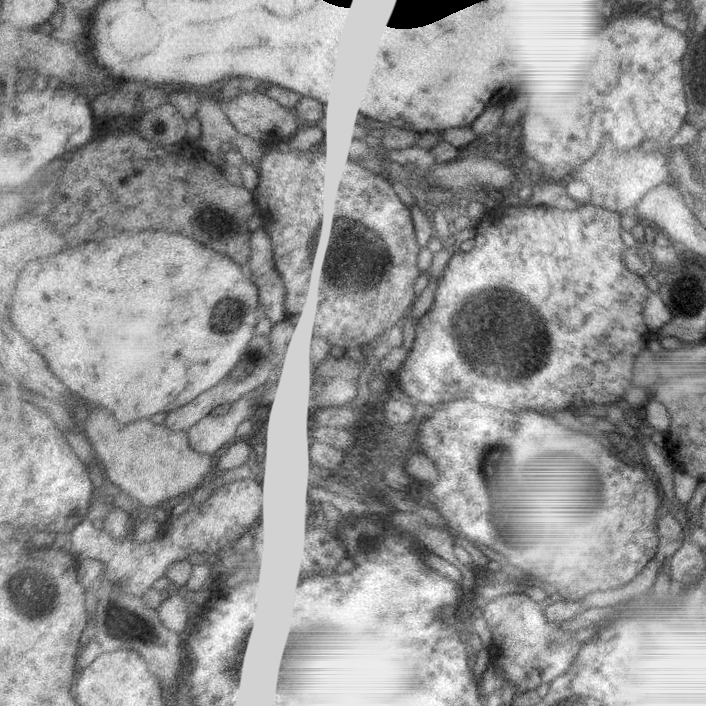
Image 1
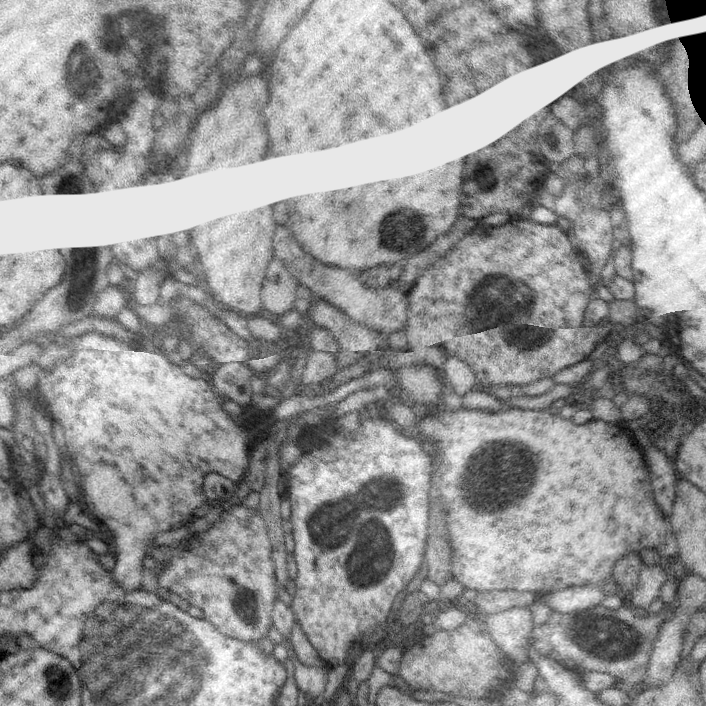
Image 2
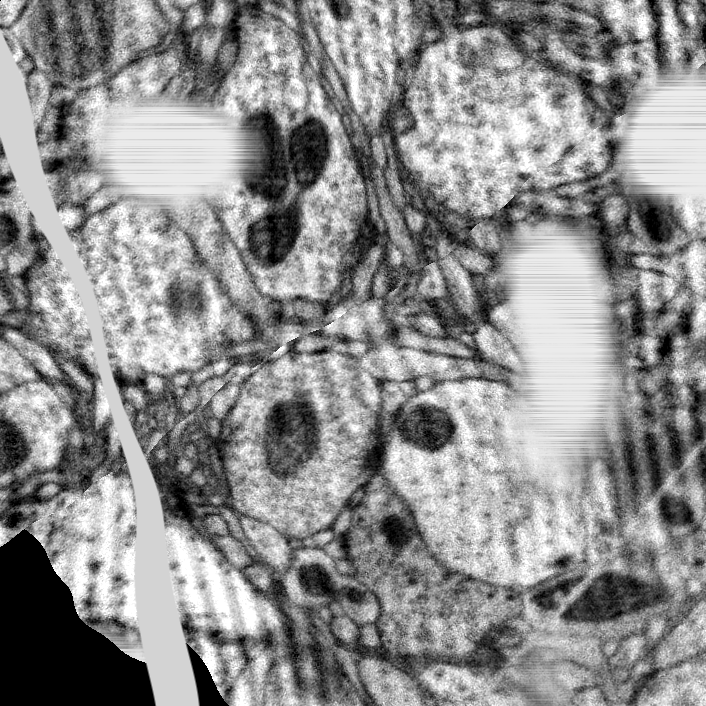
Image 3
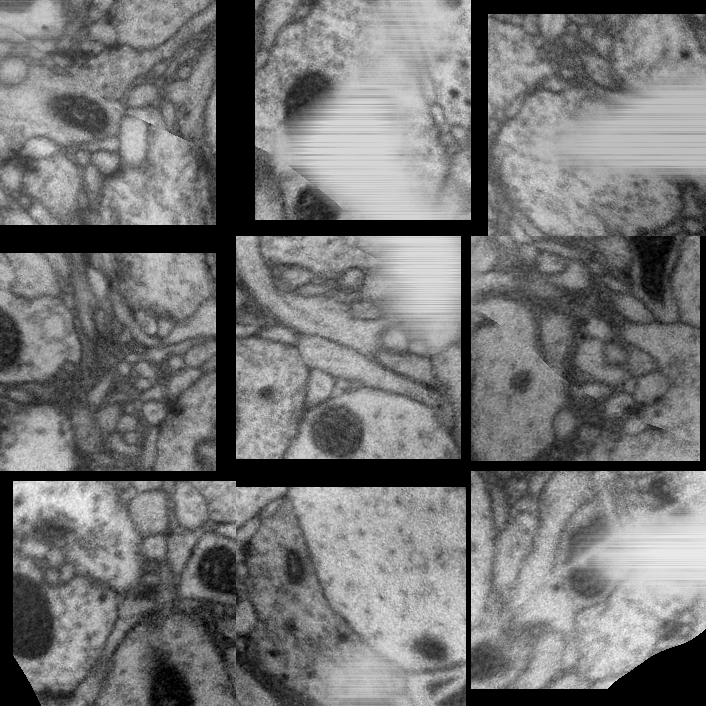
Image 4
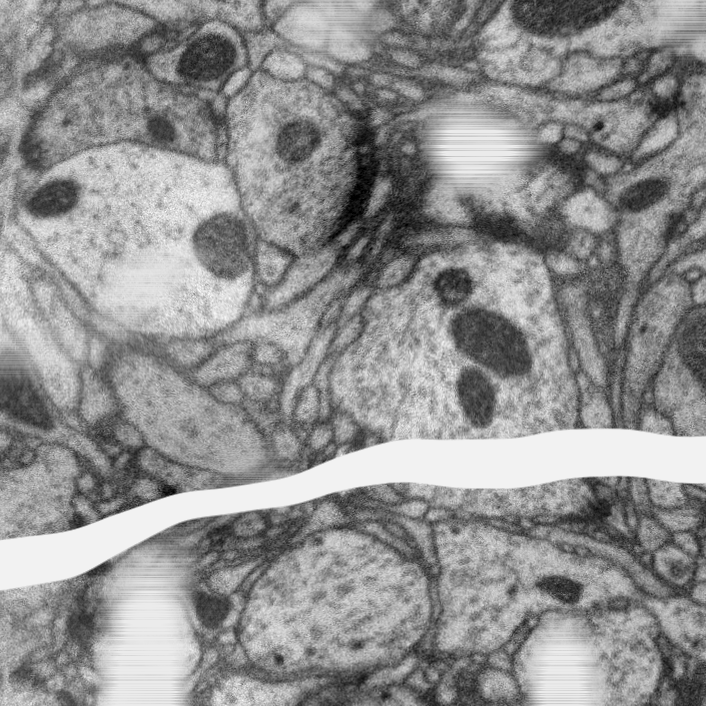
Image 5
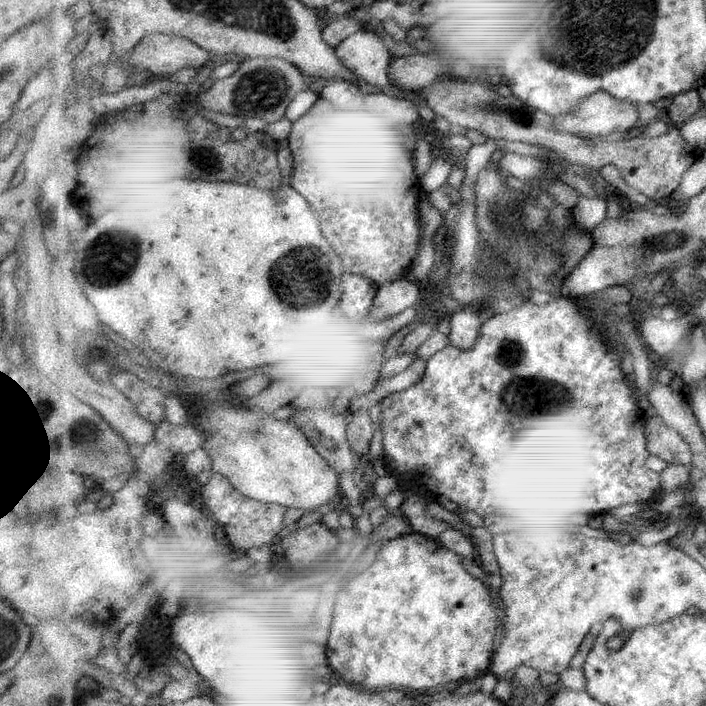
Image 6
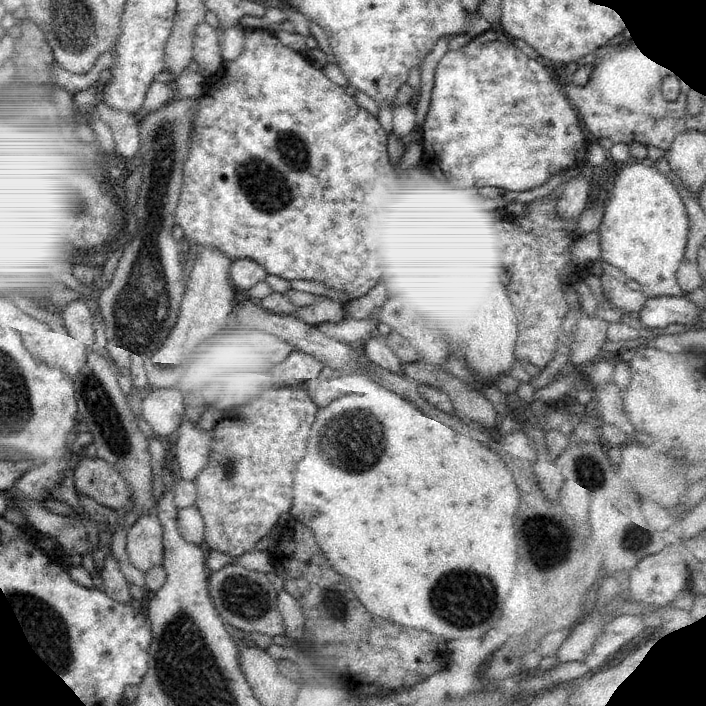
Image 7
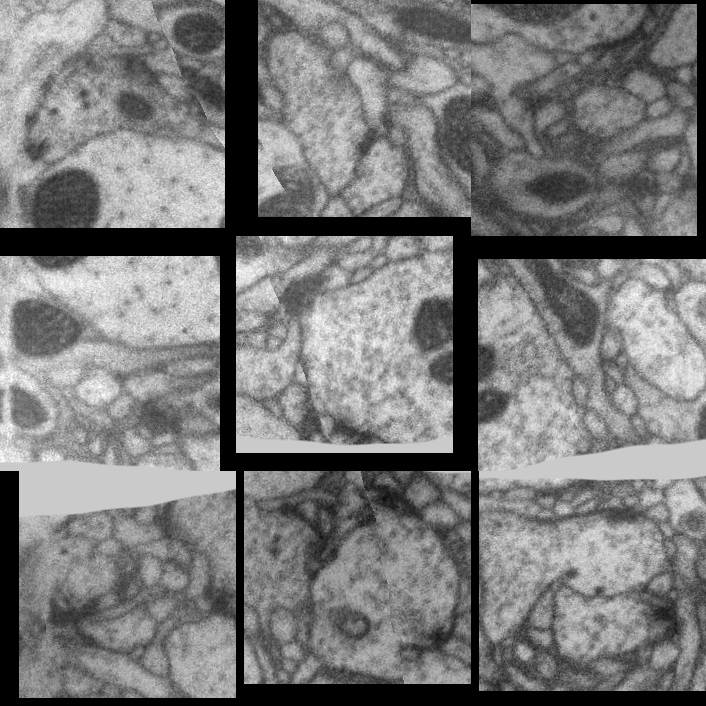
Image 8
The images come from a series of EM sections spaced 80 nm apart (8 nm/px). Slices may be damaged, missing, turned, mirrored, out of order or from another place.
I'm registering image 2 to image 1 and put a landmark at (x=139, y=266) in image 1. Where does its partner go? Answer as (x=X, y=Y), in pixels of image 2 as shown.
(x=404, y=88)

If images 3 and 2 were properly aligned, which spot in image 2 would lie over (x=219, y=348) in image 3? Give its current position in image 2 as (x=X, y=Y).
(x=499, y=425)

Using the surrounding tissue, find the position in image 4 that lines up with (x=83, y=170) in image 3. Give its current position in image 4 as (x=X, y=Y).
(x=124, y=62)

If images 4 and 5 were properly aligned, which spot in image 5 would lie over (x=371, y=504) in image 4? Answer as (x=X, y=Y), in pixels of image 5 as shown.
(x=173, y=236)

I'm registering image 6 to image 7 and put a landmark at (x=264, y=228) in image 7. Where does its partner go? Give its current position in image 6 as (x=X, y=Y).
(x=489, y=370)

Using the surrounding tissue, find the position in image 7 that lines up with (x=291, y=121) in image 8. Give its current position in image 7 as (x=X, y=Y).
(x=282, y=490)

